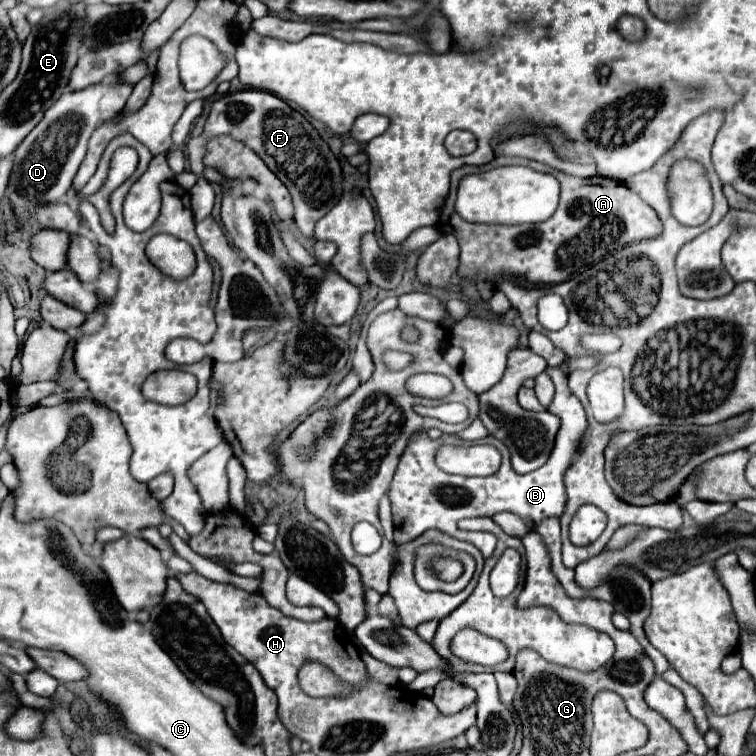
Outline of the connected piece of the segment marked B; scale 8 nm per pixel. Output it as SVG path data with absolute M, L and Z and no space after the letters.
M548 367L546 373L550 375L556 393L552 403L548 405L548 411L560 417L560 429L562 439L556 439L556 447L552 449L550 459L540 469L518 475L510 467L510 453L508 449L496 441L494 437L484 437L482 443L494 445L502 453L502 467L492 477L462 477L462 475L450 475L444 473L434 457L440 445L450 445L452 435L444 435L438 441L432 441L428 435L420 435L412 439L400 457L398 469L394 473L394 479L388 489L388 497L392 503L392 517L394 517L394 537L396 543L406 543L422 535L426 529L440 529L456 539L462 539L462 531L456 529L458 519L462 517L494 517L500 511L512 511L516 513L532 531L548 519L548 517L560 517L562 515L567 494L564 485L564 473L572 465L572 459L576 457L582 437L586 433L586 413L578 401L578 397L570 391L566 375L560 367Z

